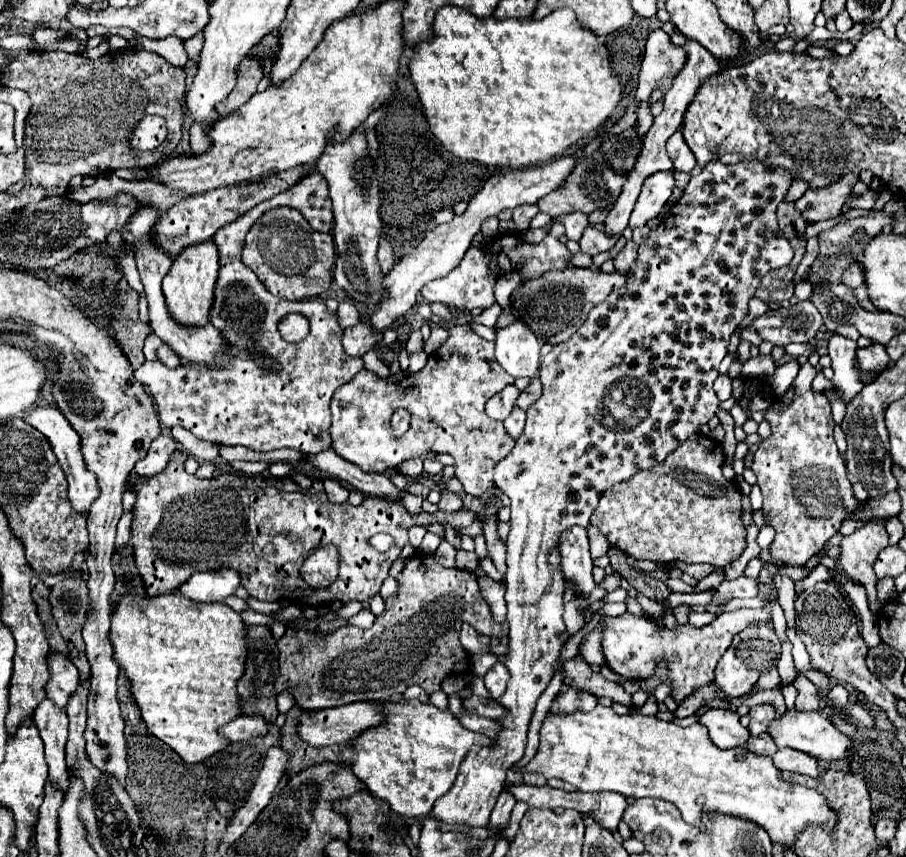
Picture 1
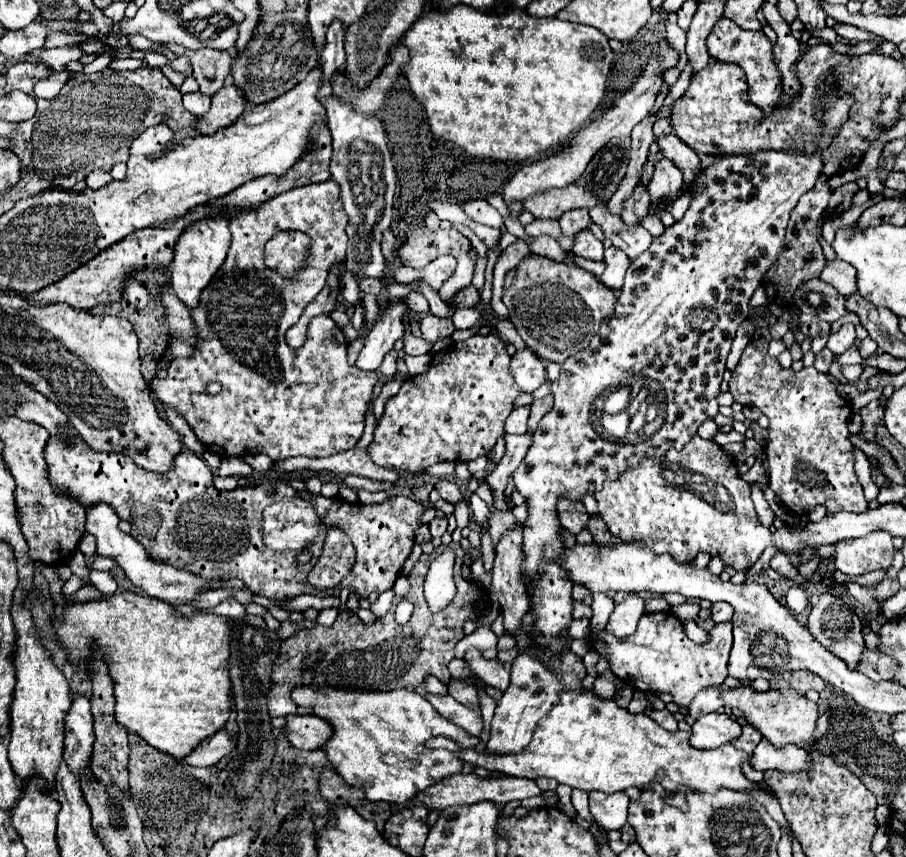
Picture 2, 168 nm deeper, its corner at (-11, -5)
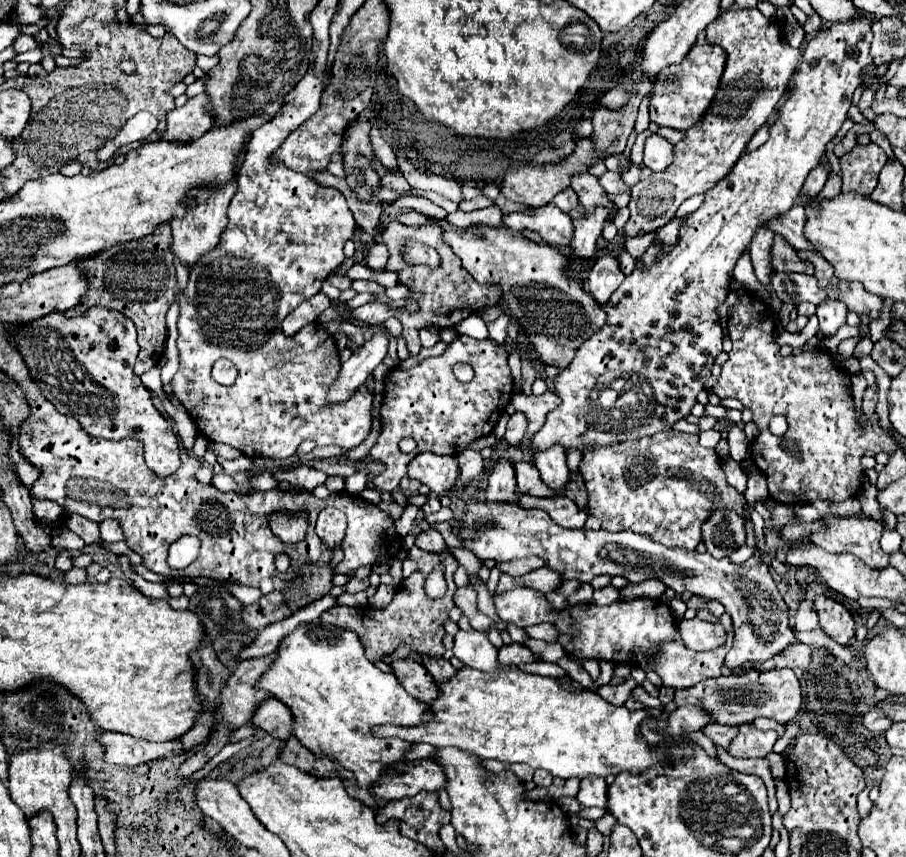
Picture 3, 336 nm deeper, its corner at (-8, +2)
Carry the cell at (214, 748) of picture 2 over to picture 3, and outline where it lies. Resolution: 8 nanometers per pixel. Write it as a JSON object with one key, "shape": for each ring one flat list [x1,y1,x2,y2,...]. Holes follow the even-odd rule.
{"shape":[[101,732,97,736,105,748,103,760,117,766,139,766,169,754,181,754,181,742,145,742,121,732]]}

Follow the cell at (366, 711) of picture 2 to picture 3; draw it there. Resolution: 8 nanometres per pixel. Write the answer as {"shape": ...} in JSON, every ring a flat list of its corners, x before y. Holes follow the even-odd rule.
{"shape":[[319,620,299,624,279,642,275,654,277,658,273,660,273,664,257,680,259,690,271,692,291,710,293,734,297,736,297,740,301,740,305,748,309,748,317,756,331,756,333,760,337,760,341,766,355,774,357,784,363,788,371,788,373,782,379,780,393,762,403,760,405,750,409,750,409,744,397,738,375,738,371,734,371,728,377,724,417,726,421,722,427,722,427,706,409,696,391,672,381,672,373,662,369,662,357,634,349,630,333,624,323,624]]}

